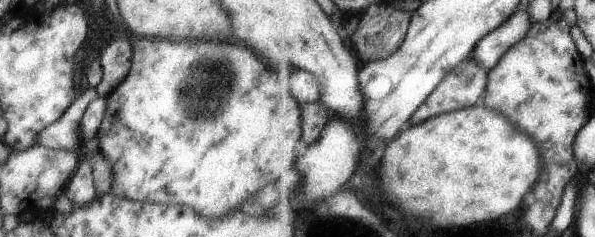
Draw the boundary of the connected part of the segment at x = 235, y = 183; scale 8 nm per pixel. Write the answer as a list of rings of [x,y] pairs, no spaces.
[[[164,38],[131,39],[133,56],[131,68],[126,79],[106,96],[106,113],[98,129],[99,150],[112,165],[112,185],[110,193],[142,203],[154,203],[158,205],[188,205],[200,215],[214,219],[224,217],[226,213],[238,209],[250,195],[260,191],[264,185],[274,183],[276,175],[282,175],[282,171],[292,171],[296,161],[296,145],[302,139],[304,133],[303,105],[292,95],[292,89],[282,89],[280,81],[282,73],[276,73],[268,69],[248,47],[234,45],[234,43],[214,43],[215,40],[192,40]]]

